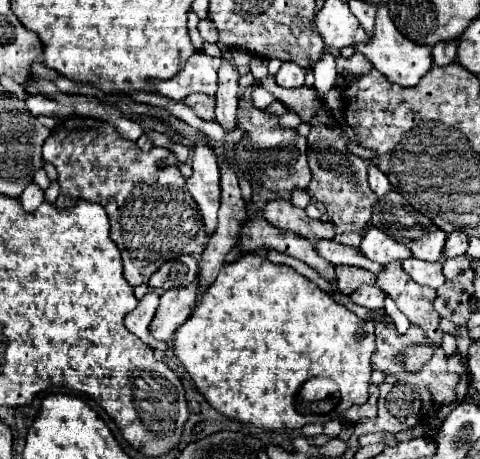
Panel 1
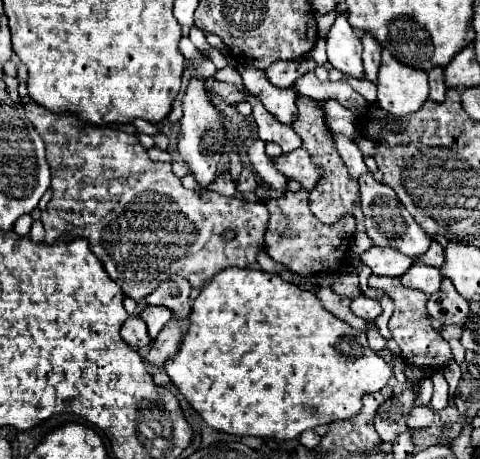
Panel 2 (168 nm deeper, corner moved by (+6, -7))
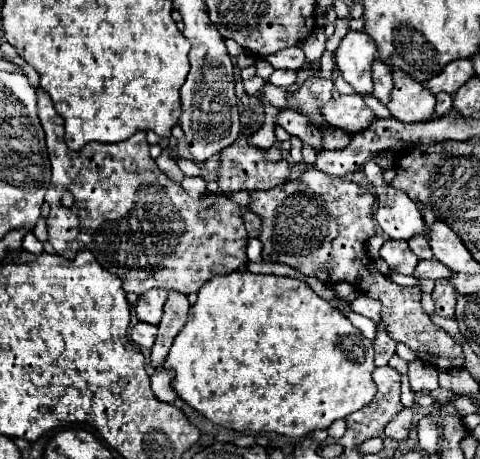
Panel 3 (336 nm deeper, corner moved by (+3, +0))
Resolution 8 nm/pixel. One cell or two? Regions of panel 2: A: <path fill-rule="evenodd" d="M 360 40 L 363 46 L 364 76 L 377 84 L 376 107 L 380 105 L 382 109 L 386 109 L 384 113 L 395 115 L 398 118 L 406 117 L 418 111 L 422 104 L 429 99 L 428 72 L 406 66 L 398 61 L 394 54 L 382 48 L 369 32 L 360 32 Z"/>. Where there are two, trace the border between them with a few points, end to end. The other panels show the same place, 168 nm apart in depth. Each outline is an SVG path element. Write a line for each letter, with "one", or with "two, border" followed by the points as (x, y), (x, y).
A: two, border (383, 48), (380, 51), (380, 61), (376, 72), (377, 83)

